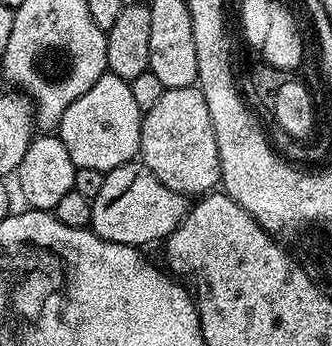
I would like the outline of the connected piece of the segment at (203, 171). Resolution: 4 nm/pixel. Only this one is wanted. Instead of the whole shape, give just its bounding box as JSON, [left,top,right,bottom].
[138,84,222,195]

